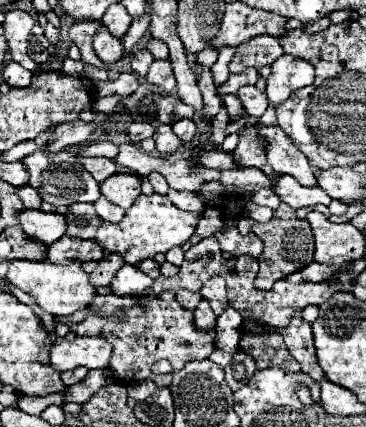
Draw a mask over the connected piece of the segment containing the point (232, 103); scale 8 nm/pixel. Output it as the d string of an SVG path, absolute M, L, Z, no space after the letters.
M226 94L226 96L220 96L222 98L222 102L224 102L224 106L226 106L226 110L228 110L228 114L230 116L236 116L236 114L240 114L244 108L242 108L242 102L240 102L240 98L238 96L234 96L234 94Z

